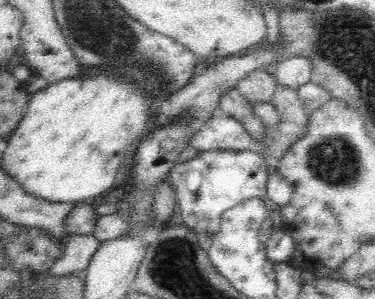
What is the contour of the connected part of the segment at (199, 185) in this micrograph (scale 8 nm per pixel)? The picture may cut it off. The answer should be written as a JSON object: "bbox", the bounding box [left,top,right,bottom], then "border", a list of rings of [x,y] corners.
{"bbox":[169,150,287,245],"border":[[[212,150],[199,152],[194,159],[174,167],[169,184],[174,188],[177,206],[180,208],[183,225],[193,233],[216,234],[221,229],[221,215],[241,201],[258,198],[266,210],[265,220],[259,230],[259,242],[265,245],[274,231],[287,228],[281,216],[281,206],[267,196],[267,164],[261,155],[252,151]]]}

